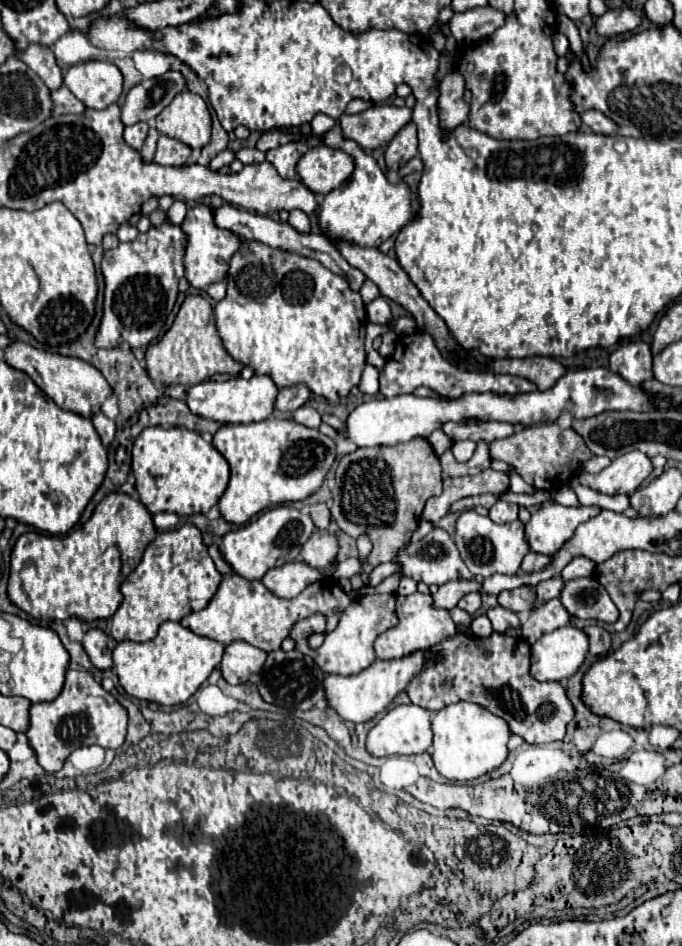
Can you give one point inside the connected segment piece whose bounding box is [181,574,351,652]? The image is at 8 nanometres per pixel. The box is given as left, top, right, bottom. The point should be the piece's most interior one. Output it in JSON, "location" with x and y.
{"location":[243,610]}

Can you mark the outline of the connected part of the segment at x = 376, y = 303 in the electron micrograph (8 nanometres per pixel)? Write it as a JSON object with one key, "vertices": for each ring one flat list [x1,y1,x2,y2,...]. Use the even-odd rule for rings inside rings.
{"vertices":[[385,298,373,300,373,302,367,306,367,318,369,318,369,322,373,322,373,324,385,324,385,322,391,318,391,310,389,310,389,304,385,302]]}

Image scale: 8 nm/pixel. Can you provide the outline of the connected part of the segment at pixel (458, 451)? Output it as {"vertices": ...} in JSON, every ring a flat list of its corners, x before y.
{"vertices":[[461,440,461,442,455,442,455,444,453,444,451,452,453,452,453,456,455,456,459,462,467,462,467,460,473,456,475,448,477,448,477,444,475,444,473,440]]}

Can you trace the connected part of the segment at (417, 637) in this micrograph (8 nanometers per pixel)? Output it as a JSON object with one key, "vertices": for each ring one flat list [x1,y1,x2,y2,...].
{"vertices":[[415,592,411,596,397,596,397,618,399,624,395,628,389,628,375,640,375,654,379,660,393,660,403,658,415,650,429,650,435,644,457,634,457,626,451,620,449,610,435,608,431,594]]}

